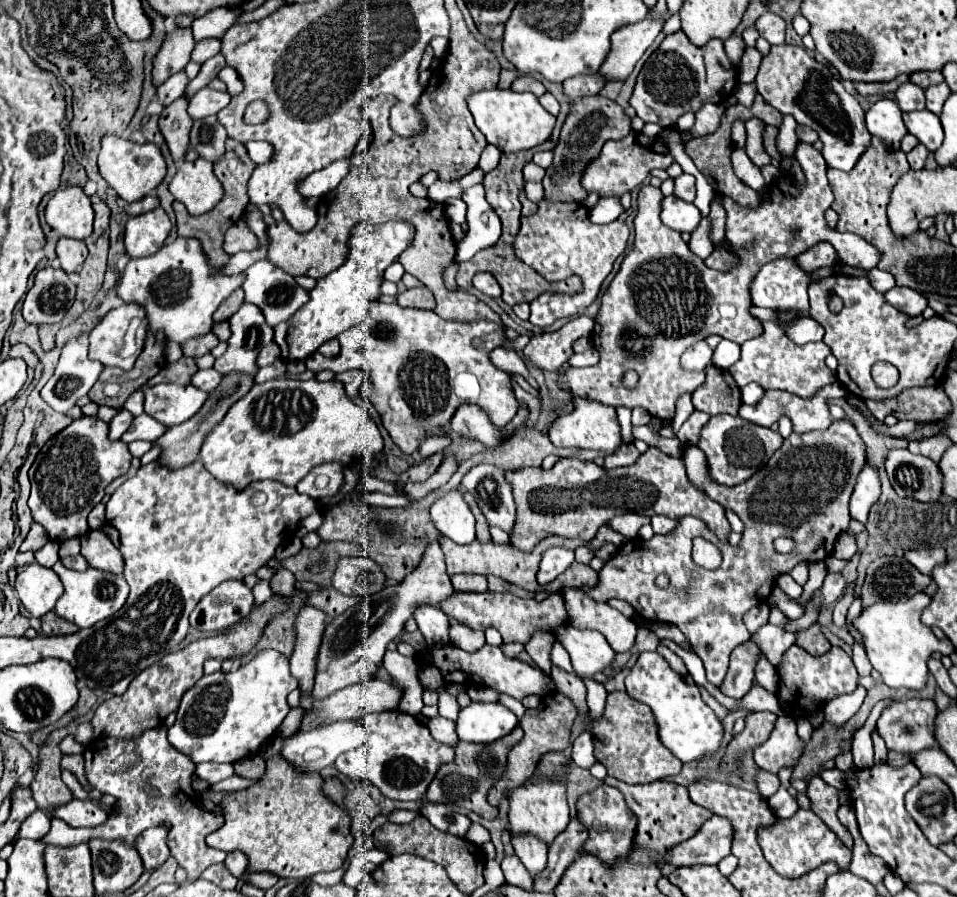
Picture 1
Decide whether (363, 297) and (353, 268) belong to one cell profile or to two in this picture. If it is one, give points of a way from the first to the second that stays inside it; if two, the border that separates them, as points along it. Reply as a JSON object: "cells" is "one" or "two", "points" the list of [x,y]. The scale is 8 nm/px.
{"cells":"one","points":[[351,298],[344,285]]}

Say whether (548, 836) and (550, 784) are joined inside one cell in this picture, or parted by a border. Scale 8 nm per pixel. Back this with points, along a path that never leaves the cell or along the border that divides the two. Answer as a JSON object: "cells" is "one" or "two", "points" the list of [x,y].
{"cells":"one","points":[[551,810]]}

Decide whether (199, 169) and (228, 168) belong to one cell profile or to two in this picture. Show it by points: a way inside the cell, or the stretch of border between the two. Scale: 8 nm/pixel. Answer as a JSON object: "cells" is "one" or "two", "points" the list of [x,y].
{"cells":"two","points":[[175,201],[182,202],[188,209],[188,212],[196,216],[213,210],[224,195],[222,183],[214,174],[213,163]]}

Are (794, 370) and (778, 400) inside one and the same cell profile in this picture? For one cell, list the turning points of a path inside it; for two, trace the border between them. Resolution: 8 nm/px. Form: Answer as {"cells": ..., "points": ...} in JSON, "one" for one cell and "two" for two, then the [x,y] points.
{"cells":"two","points":[[766,389],[786,391],[798,395],[800,398],[808,399],[813,398],[815,393],[824,388],[824,386],[837,381]]}

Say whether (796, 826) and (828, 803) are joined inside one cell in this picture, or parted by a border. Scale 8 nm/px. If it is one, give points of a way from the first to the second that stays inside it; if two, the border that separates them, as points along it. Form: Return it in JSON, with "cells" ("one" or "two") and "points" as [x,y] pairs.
{"cells":"two","points":[[811,809],[826,823],[830,830],[837,834],[837,837],[846,845],[846,848],[852,851]]}

